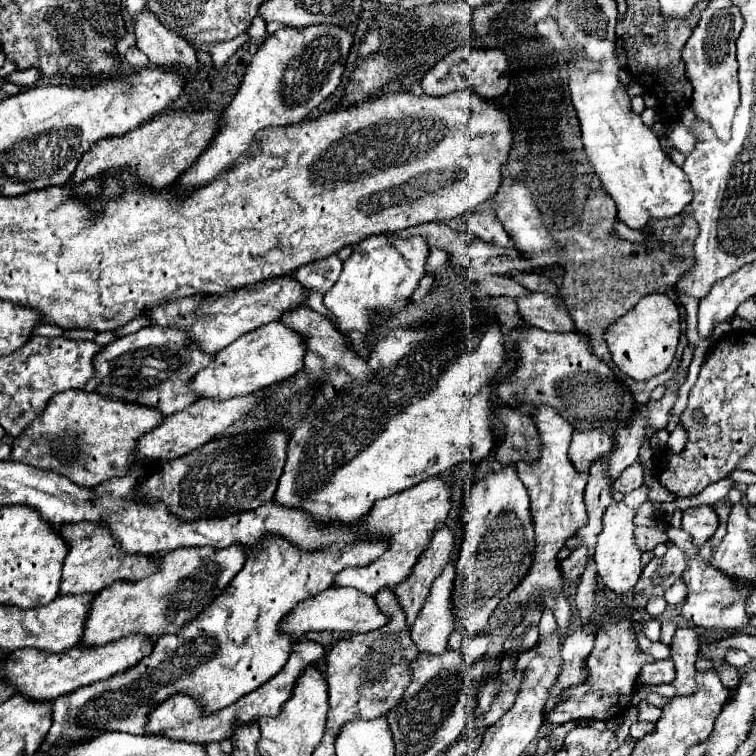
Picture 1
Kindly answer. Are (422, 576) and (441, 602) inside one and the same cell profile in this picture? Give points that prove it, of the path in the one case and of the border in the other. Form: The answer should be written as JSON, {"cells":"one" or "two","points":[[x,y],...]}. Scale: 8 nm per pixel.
{"cells":"two","points":[[410,626],[413,626],[415,619],[419,616],[429,596],[433,581],[441,574],[444,564],[451,561]]}

